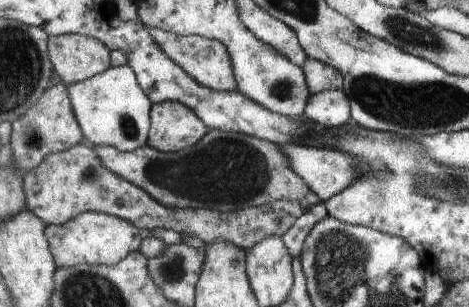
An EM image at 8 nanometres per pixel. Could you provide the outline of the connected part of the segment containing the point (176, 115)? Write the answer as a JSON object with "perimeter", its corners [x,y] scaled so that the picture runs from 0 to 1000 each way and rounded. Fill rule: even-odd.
{"perimeter":[[[356,329],[324,339],[316,469],[350,498],[414,479],[450,420],[397,339]]]}

